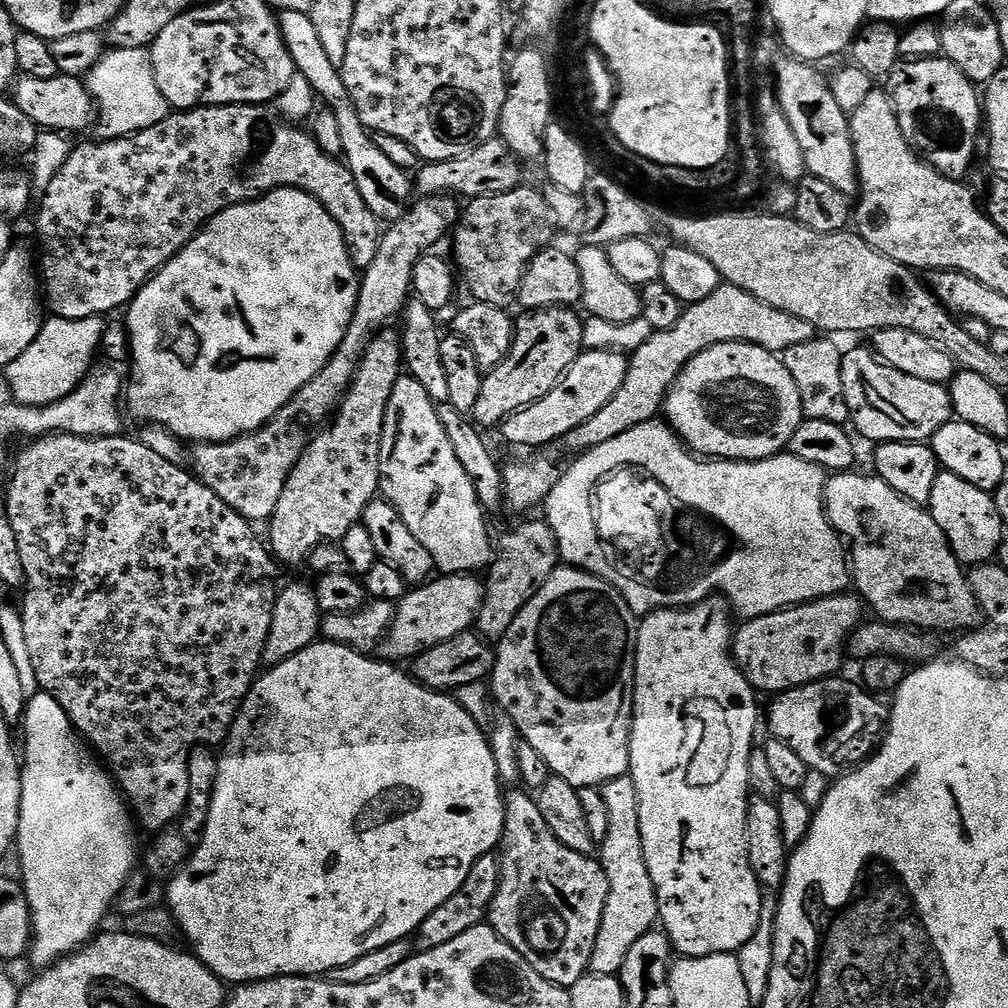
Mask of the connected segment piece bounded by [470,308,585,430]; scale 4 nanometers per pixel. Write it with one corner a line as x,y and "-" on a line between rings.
538,308
525,311
524,317
515,321
516,333
510,354
494,371
484,376
478,390
478,402
470,413
481,429
495,429
507,416
546,398
546,394
556,388
556,383
585,351
584,320
576,314
571,308

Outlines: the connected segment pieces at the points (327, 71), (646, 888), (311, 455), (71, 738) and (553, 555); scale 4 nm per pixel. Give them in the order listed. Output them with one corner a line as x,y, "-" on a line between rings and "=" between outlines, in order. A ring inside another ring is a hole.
298,10
280,12
278,16
280,22
280,33
290,50
290,58
294,62
297,73
316,92
317,97
326,103
327,111
332,112
338,118
338,130
342,130
342,157
347,164
350,174
354,174
354,182
358,182
358,191
374,210
374,214
379,216
381,221
395,222
404,217
404,213
410,207
410,201
414,196
414,180
407,172
403,172
382,150
378,150
375,139
370,135
364,123
358,118
354,102
350,98
350,90
346,90
346,82
342,78
340,68
330,62
330,57
326,55
326,50
322,47
322,42
318,39
318,30
314,26
311,15
=
631,775
614,778
609,784
603,785
602,791
608,811
608,829
606,838
599,845
598,859
608,879
608,901
602,914
598,938
594,942
591,971
597,976
616,976
622,970
622,962
626,962
626,954
630,954
630,946
634,946
634,942
638,942
638,938
642,938
647,932
653,931
658,920
658,909
656,887
652,884
642,850
642,830
638,826
638,790
=
385,330
368,343
368,348
360,359
356,377
353,378
339,408
327,427
312,437
304,456
298,458
286,482
286,490
282,490
282,498
278,498
278,506
267,525
269,528
266,540
273,557
281,565
300,564
315,548
320,548
331,540
343,541
347,532
361,523
366,506
371,500
377,499
380,492
382,453
386,448
386,425
390,420
388,407
394,394
394,386
400,381
401,375
401,337
397,333
395,336
392,330
=
38,691
27,700
23,728
20,821
16,827
14,848
20,851
19,879
32,911
30,957
36,970
43,970
77,948
84,947
97,935
96,927
103,922
108,908
110,912
115,905
124,883
133,875
135,868
132,867
135,864
137,867
137,829
131,811
105,765
93,755
89,745
70,722
66,710
58,706
49,692
=
543,519
528,520
520,524
504,541
499,541
498,551
487,569
488,580
483,581
484,601
476,618
475,631
489,642
499,642
510,630
514,618
546,586
550,574
561,563
559,546
554,530

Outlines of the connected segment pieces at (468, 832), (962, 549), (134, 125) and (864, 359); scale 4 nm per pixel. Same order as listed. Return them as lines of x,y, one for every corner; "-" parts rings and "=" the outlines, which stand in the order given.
315,642
308,648
301,650
300,653
294,654
290,659
282,662
280,665
269,667
252,685
248,692
248,697
244,699
244,704
237,714
236,720
232,723
232,728
228,731
228,739
222,745
222,751
219,753
220,761
218,762
218,778
214,786
212,795
212,805
210,806
210,818
206,822
206,834
200,844
195,845
194,851
189,855
187,864
167,881
166,884
166,907
172,913
172,917
180,926
183,939
189,940
191,951
198,957
200,963
206,965
215,976
232,986
241,984
251,984
254,980
269,980
275,976
310,976
319,977
321,974
331,974
335,968
346,966
362,954
370,954
370,950
378,950
378,946
386,946
390,942
407,940
420,927
450,894
454,894
466,882
466,874
478,862
478,858
489,855
492,848
501,843
504,835
504,798
505,793
502,791
498,770
495,768
495,762
498,759
497,753
492,753
492,748
488,745
488,740
484,737
484,732
480,729
480,724
459,704
458,701
452,700
451,695
442,692
432,692
428,688
423,688
420,683
414,679
407,671
399,672
397,665
392,662
385,662
383,659
372,660
371,655
355,652
341,644
330,644
327,642
=
940,470
934,478
934,490
930,490
926,507
961,565
987,564
999,553
1000,544
1006,538
1006,525
991,491
980,489
958,474
=
112,48
87,74
86,85
98,101
98,126
100,124
101,137
105,141
133,136
136,132
162,122
170,114
168,100
162,98
162,90
158,90
158,82
154,82
152,53
148,48
=
864,348
845,351
840,361
844,397
853,429
856,427
868,440
876,440
877,445
892,440
928,442
936,431
954,419
952,399
945,385
900,373
884,364
875,352

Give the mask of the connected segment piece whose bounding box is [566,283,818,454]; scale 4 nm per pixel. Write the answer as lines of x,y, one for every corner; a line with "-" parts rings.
721,283
720,288
710,294
710,298
687,305
682,318
678,318
677,324
670,326
670,330
653,332
646,342
642,342
642,346
638,346
636,352
631,353
626,378
618,394
614,394
614,398
610,398
610,402
606,402
606,406
594,414
594,418
570,430
566,445
572,454
586,453
591,448
602,446
602,442
610,442
610,438
635,433
643,429
640,427
644,423
647,425
655,421
661,415
664,400
678,374
695,356
710,346
722,342
746,342
784,354
794,346
807,344
817,332
818,329
810,326
810,322
802,322
802,318
794,318
794,314
774,310
774,306
758,302
758,298
746,294
746,290
738,290
738,286

